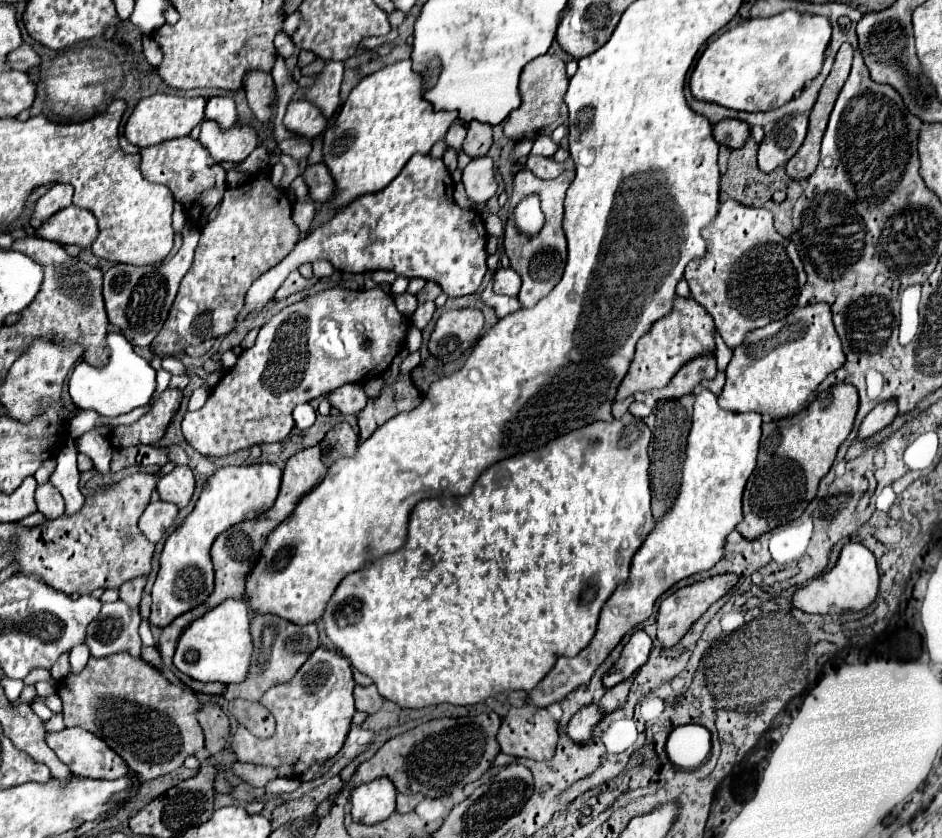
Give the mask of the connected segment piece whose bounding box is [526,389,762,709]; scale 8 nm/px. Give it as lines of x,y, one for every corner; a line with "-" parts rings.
702,389
696,395
692,429
686,439
682,483
674,503
662,519
656,521
644,545
636,551
628,581
620,585
606,601
592,643
576,657
560,657
552,671
528,693
526,705
544,709
586,685
620,639
654,613
654,603
664,591
680,579
714,567
722,559
728,533
732,533
742,521
742,493
750,473
756,467
758,443
762,435
760,425
762,417
758,413
726,411
716,403
716,395
708,389

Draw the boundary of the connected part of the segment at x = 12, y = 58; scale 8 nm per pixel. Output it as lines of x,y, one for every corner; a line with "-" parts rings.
22,43
16,51
12,51
8,55
8,65
10,69
18,69
18,71
28,71
30,67
36,67
40,63
40,57
34,53
34,49
28,43

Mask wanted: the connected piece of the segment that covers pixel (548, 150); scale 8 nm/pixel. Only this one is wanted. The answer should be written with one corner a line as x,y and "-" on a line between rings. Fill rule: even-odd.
540,135
536,141
534,141
534,147
532,147
532,155
542,155
542,157
552,157
556,151
560,149
558,143
552,141
552,137
548,135

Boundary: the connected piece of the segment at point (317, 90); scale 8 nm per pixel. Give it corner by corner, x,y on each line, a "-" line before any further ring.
324,61
324,69
314,75
314,83
310,87
300,87
290,101
306,99
314,105
320,107
322,115
326,119
332,119
334,111
338,109
338,93
340,93
340,83
342,83
342,71
344,65
342,61

